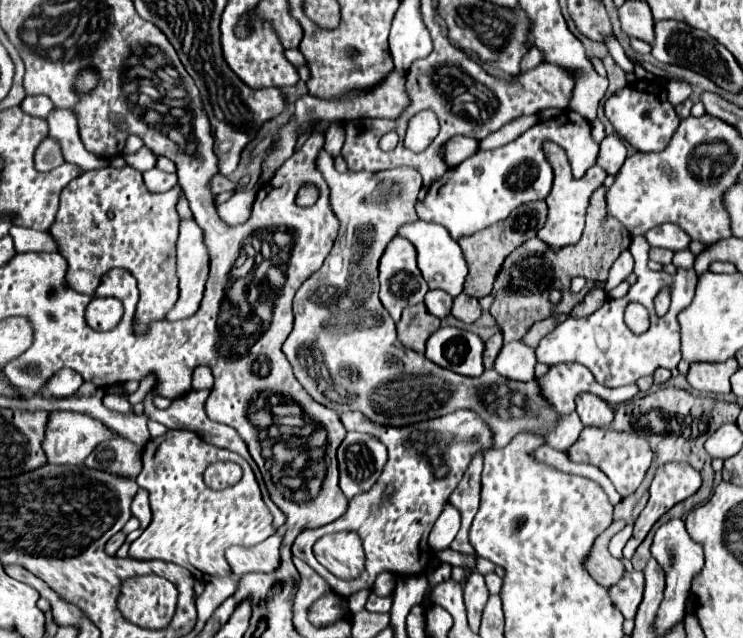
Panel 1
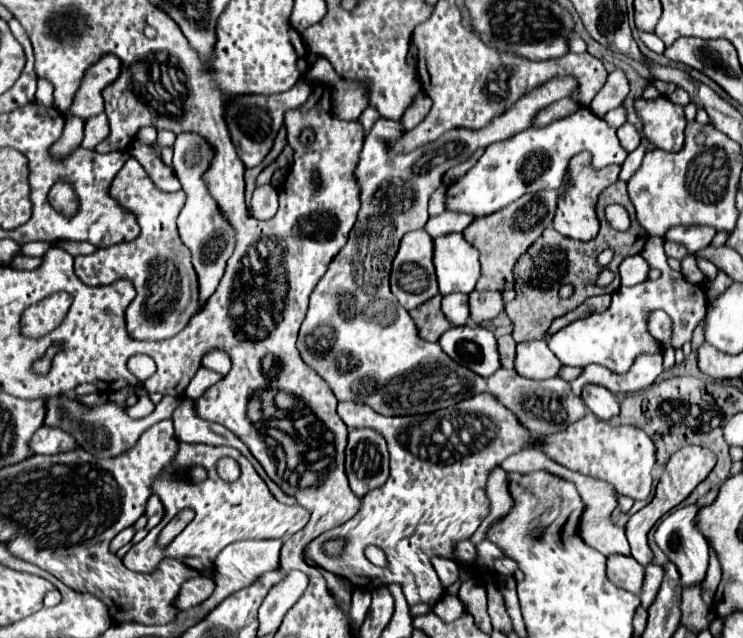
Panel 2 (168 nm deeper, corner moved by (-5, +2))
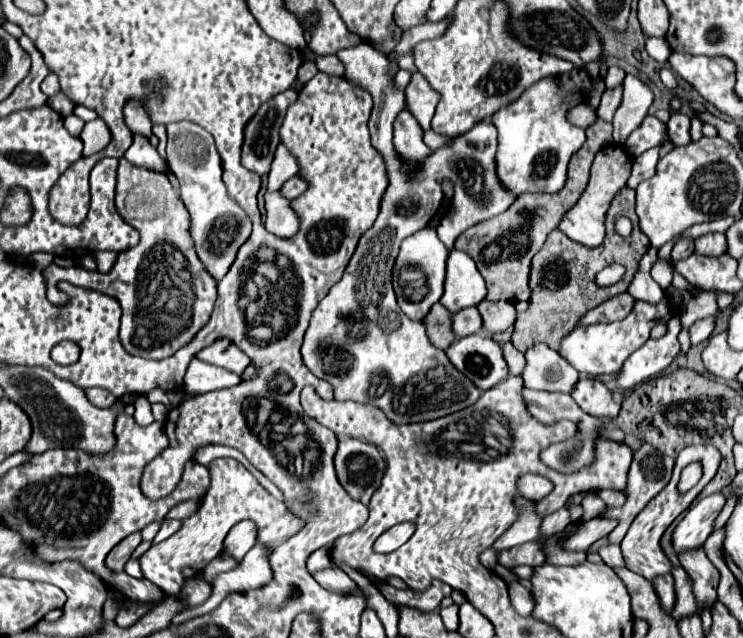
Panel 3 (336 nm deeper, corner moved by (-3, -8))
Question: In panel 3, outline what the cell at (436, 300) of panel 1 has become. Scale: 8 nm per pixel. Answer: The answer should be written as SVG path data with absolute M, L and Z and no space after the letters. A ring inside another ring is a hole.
M469 307L469 309L455 313L453 315L453 327L455 327L457 337L467 337L467 335L479 333L483 329L483 319L479 315L479 309Z

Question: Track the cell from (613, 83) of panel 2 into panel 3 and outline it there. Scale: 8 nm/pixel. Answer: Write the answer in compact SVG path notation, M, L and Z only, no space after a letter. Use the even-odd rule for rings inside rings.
M609 67L607 69L607 75L605 75L605 85L607 85L607 89L613 89L615 85L619 85L621 81L625 79L625 71L621 69L621 67Z

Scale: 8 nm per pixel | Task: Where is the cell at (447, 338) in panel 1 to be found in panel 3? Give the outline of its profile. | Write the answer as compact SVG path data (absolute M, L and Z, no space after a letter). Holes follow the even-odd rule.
M469 335L457 339L447 349L447 357L481 391L495 387L509 375L501 345L485 335Z

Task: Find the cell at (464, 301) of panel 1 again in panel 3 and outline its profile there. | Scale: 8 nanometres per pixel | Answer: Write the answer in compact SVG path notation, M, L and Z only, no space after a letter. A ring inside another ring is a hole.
M483 301L479 303L479 311L483 315L483 329L487 333L503 333L513 327L517 319L517 309L507 301Z

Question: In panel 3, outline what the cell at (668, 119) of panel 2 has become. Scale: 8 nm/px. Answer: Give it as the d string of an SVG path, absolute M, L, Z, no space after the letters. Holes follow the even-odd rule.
M671 113L669 119L669 135L671 135L671 143L673 145L687 145L691 143L691 117L683 115L683 113Z

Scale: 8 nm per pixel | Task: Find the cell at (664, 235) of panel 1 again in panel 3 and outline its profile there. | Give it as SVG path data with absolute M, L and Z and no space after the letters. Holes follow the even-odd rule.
M709 233L703 235L695 241L695 251L699 255L707 255L707 257L719 257L727 251L727 237L725 233Z

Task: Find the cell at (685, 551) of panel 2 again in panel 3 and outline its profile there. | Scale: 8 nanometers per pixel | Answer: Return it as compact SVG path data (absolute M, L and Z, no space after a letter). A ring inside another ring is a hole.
M721 491L713 493L709 497L703 497L699 503L695 503L685 513L685 517L681 519L681 523L677 525L677 529L673 533L675 551L703 545L705 539L711 535L715 519L721 513L723 505L725 505L725 495Z

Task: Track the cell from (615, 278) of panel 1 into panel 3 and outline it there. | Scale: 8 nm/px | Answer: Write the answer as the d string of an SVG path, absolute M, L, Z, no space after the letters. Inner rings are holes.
M649 247L647 253L643 255L643 259L641 259L639 275L635 275L635 279L633 279L631 287L629 287L629 293L631 293L635 299L647 301L647 303L651 303L651 305L657 305L657 303L665 297L663 289L661 289L661 287L651 279L651 275L649 275L651 263L655 263L655 259L657 259L657 249Z

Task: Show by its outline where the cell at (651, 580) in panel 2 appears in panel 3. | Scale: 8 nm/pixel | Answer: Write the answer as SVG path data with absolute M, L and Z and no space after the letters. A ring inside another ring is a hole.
M667 573L663 577L655 577L653 585L655 585L655 591L657 591L661 603L663 603L663 609L671 611L675 607L675 587L673 587L671 573Z

